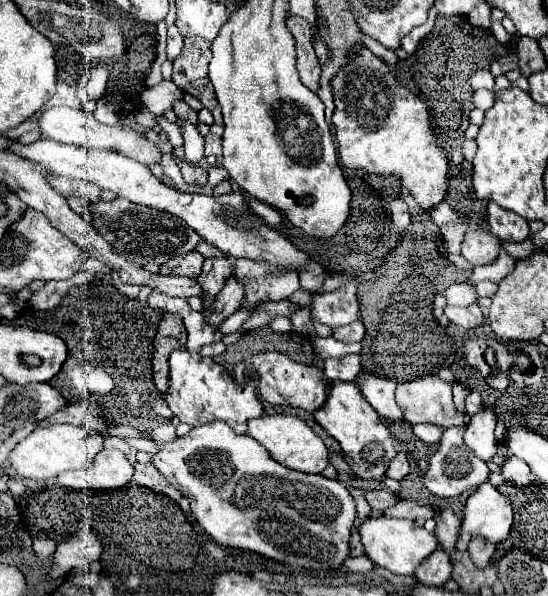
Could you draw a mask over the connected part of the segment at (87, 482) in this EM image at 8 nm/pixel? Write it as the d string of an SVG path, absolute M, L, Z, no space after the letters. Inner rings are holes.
M104 448L96 454L92 466L82 470L64 472L58 476L58 482L66 488L86 488L86 490L114 490L122 488L132 480L134 466L128 462L124 452L116 448Z

